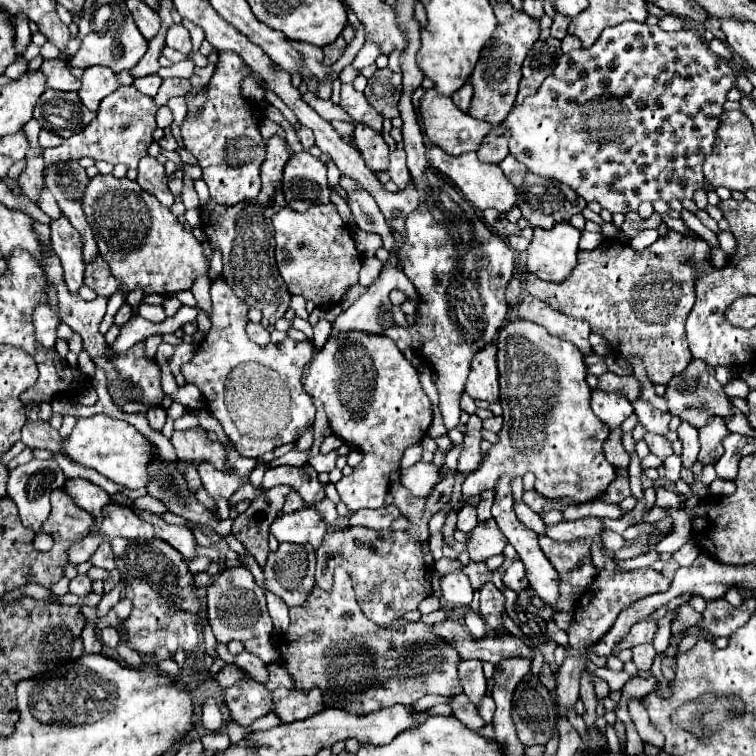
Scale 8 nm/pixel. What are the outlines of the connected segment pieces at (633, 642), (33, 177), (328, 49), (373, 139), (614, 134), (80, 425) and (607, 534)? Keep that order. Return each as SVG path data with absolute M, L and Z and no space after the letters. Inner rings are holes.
M653 620L637 622L637 624L631 628L631 632L621 640L621 644L613 650L613 654L617 654L617 650L621 650L621 648L633 648L633 646L637 646L637 644L653 642L655 632L657 632L657 622L653 622Z
M29 148L27 150L27 168L19 176L19 184L21 184L23 192L33 202L35 202L35 196L37 196L39 188L43 186L43 160L41 160L41 152L43 152L43 148L39 148L39 150Z
M339 36L333 44L325 46L325 48L323 48L323 52L325 52L325 62L327 62L327 64L335 64L335 60L343 54L345 46L347 46L347 42L345 42L343 36Z
M357 124L353 132L353 144L363 154L363 160L367 162L367 168L371 170L385 170L389 162L389 148L383 140L383 136L371 126Z
M623 22L619 26L603 30L599 40L591 48L581 48L581 50L563 54L559 58L557 68L553 70L551 76L547 76L543 80L537 94L525 98L525 102L521 106L513 106L511 114L505 118L505 122L501 126L511 132L511 142L509 142L511 154L519 162L523 162L529 168L529 172L535 172L543 178L563 182L563 184L571 186L587 202L595 200L613 214L615 212L627 214L631 210L637 210L641 202L657 202L657 200L669 202L673 198L677 198L677 200L693 198L697 190L705 188L707 182L705 182L705 174L701 168L703 168L707 154L713 152L715 134L719 128L719 116L723 112L723 104L727 102L727 92L735 86L735 80L737 80L737 72L723 58L713 54L709 50L707 42L699 34L695 34L691 30L665 32L659 26L649 26L649 24L641 24L641 22Z
M105 414L77 418L73 432L61 444L71 460L97 470L123 488L143 488L147 484L147 462L151 460L151 444L141 432L135 430L135 426L125 420L117 420Z
M608 529L603 530L600 538L607 550L617 551L629 545L628 540L625 540L621 535L618 535Z

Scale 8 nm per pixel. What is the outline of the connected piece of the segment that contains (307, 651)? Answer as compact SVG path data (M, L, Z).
M343 568L335 570L333 592L325 592L319 590L319 586L315 586L307 602L303 606L291 608L289 616L291 624L279 642L281 660L293 674L295 688L297 690L319 688L323 692L327 706L337 706L347 710L349 714L363 716L367 712L375 712L391 704L413 704L425 694L455 696L463 692L457 676L457 664L459 664L457 652L443 640L439 640L435 634L431 634L431 626L423 622L405 622L401 618L391 628L375 626L369 618L365 618L365 614L357 606L349 574Z

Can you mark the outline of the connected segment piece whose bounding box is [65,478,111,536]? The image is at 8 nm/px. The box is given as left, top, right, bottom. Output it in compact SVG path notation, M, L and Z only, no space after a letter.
M83 478L67 480L65 490L75 498L75 504L79 504L83 510L87 510L93 516L91 536L99 536L101 522L103 522L103 508L111 502L109 494L103 488L95 486L89 480L83 480Z

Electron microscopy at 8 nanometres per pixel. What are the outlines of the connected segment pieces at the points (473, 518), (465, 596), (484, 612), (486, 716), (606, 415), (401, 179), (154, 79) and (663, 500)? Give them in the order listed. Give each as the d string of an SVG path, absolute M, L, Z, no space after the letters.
M465 504L457 514L457 530L471 532L477 526L477 512L473 504Z
M461 570L441 578L441 592L443 592L443 598L453 604L469 606L469 602L473 600L473 588L471 588L469 576Z
M487 582L481 586L481 616L485 620L485 624L491 630L497 630L499 626L503 626L503 610L505 610L505 596L503 592L493 584Z
M487 694L487 696L483 698L483 702L481 702L481 708L479 708L479 714L481 714L481 718L483 718L487 724L491 724L491 720L493 720L493 714L495 714L495 702L493 702L491 694Z
M593 392L591 410L597 414L597 418L603 420L603 424L607 424L612 430L620 426L623 420L633 412L633 406L619 394Z
M395 150L391 152L391 164L387 168L391 180L399 186L399 190L403 190L411 178L407 166L405 166L405 150Z
M149 74L149 76L143 76L143 78L137 78L133 82L133 86L141 92L141 94L147 94L147 96L155 96L159 86L161 86L161 78L157 74Z
M659 488L657 490L657 500L655 500L655 504L669 504L671 508L675 508L675 510L681 510L683 506L681 506L681 498L673 492L673 490L667 490L667 488Z

